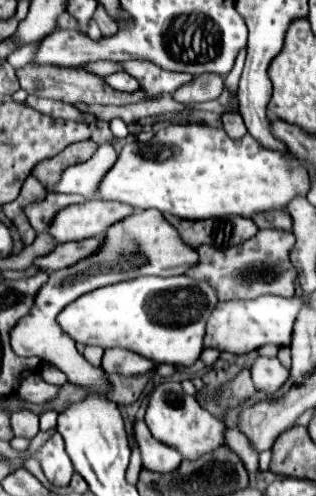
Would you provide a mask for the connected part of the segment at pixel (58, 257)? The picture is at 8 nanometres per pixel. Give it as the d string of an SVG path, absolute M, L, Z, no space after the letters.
M103 236L81 240L81 242L65 242L65 244L59 244L51 254L37 258L35 266L45 272L69 268L77 264L77 260L83 260L89 254L97 254L97 248L101 248L101 244L103 244Z

